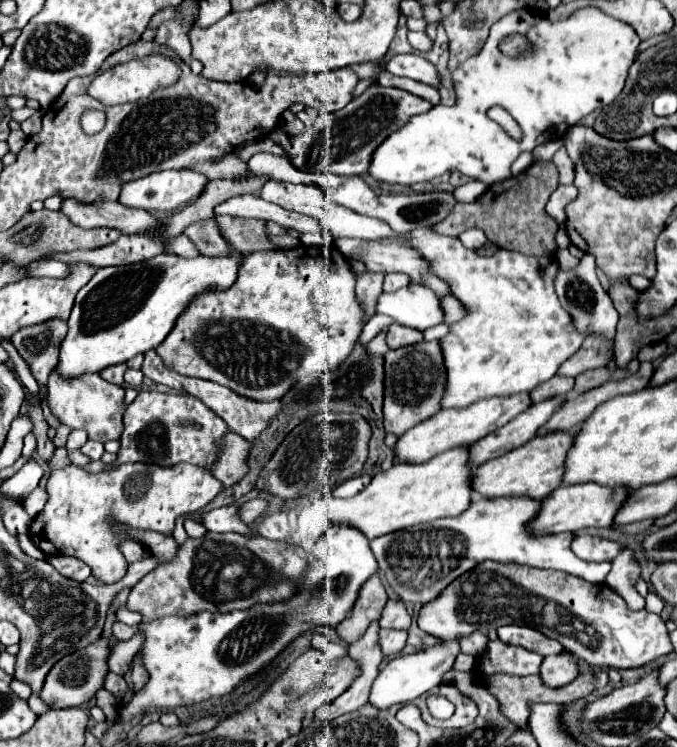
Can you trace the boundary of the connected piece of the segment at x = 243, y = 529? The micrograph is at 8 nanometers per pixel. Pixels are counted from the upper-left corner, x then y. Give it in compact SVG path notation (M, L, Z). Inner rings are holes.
M228 505L228 507L202 513L202 525L208 531L238 531L238 533L250 535L248 525L242 523L238 517L238 505Z

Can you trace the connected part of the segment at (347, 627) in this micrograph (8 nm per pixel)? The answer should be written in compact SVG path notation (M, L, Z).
M378 575L370 577L370 581L366 581L366 585L360 589L360 597L358 597L354 609L350 611L350 617L336 627L338 637L346 645L360 639L366 633L366 629L370 627L370 623L380 619L386 601L388 601L388 595L386 595Z

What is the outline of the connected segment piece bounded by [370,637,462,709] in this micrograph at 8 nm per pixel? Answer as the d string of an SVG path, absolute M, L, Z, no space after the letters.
M450 639L450 641L440 641L434 647L428 647L424 651L416 651L416 653L408 653L408 655L400 655L394 657L376 677L374 685L372 685L372 693L370 693L370 703L374 703L376 707L390 707L390 705L406 705L410 701L414 701L416 697L428 693L430 689L438 687L444 679L444 675L454 667L454 661L460 653L460 639Z

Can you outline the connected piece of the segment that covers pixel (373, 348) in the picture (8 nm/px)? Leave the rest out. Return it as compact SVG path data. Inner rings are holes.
M380 331L366 347L366 351L370 353L370 357L378 357L378 355L386 355L388 353L388 345L386 345L386 335L384 331Z

